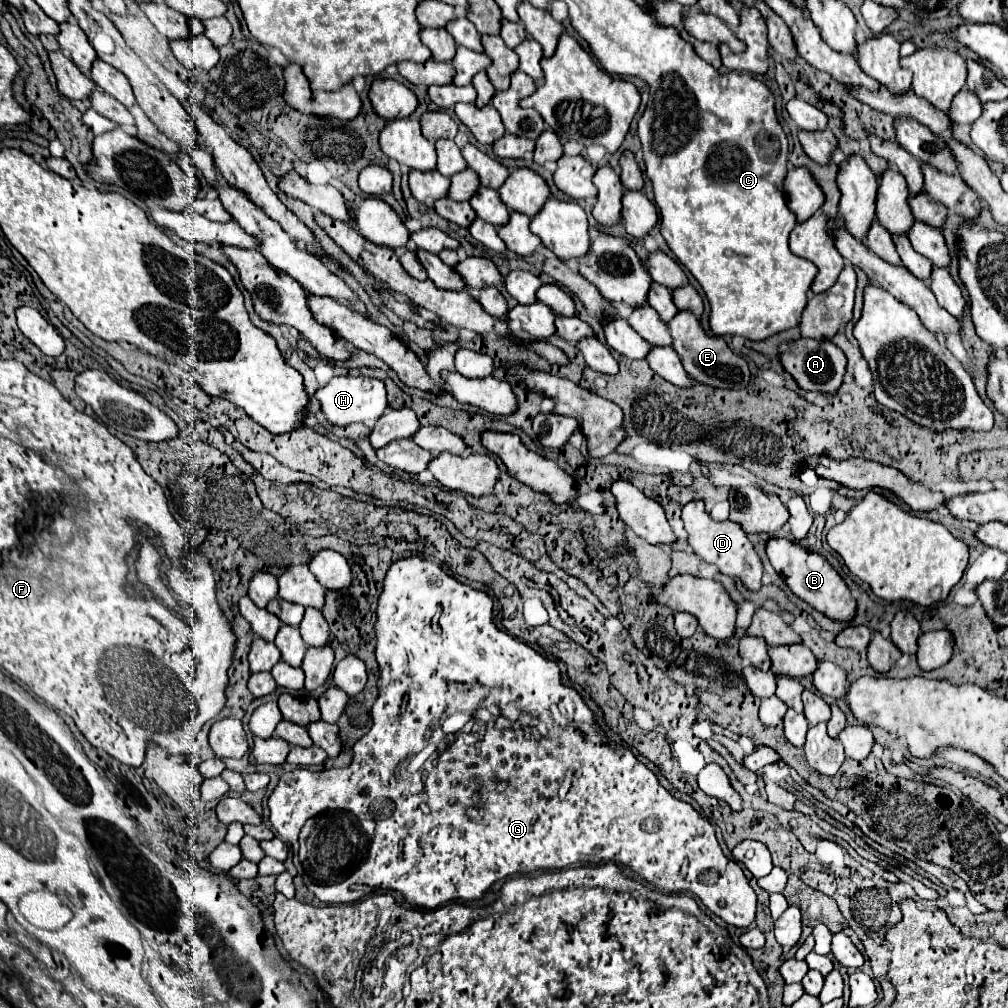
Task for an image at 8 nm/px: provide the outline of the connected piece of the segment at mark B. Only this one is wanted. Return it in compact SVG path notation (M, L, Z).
M772 538L768 542L766 548L768 560L774 566L774 570L788 580L790 590L802 598L804 602L808 602L812 608L816 608L818 612L826 614L832 620L850 620L856 612L856 602L850 596L848 586L844 584L844 580L840 578L840 574L828 564L828 560L822 554L810 552L802 546L798 546L796 542L784 540L784 538Z

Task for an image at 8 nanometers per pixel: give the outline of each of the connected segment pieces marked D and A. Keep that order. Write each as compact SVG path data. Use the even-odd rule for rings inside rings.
M692 500L682 508L682 520L684 528L688 532L688 544L692 546L694 554L698 554L702 560L708 564L714 564L722 574L736 576L740 578L750 590L760 588L760 578L762 578L762 562L748 540L746 532L740 528L740 524L734 524L730 520L726 522L714 522L710 514L704 510L704 500Z
M800 338L790 350L780 354L780 362L794 376L800 388L812 390L812 392L822 392L822 394L836 394L838 388L842 386L842 378L846 372L846 356L844 352L832 344L830 340L804 340Z

